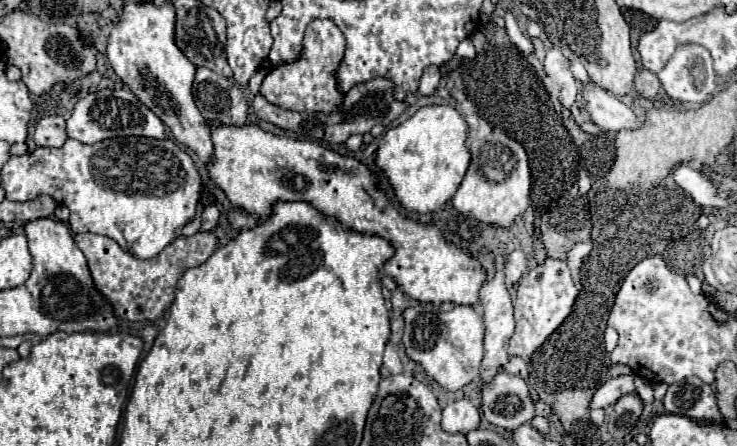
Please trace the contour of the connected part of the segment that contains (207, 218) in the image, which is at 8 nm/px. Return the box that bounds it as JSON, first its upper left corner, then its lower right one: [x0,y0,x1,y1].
[199,205,219,231]

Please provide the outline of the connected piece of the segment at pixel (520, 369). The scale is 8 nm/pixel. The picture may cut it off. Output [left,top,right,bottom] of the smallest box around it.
[505,357,527,377]

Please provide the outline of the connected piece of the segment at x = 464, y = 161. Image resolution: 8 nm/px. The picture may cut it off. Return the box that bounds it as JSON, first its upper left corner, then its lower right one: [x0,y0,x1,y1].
[377,105,471,213]

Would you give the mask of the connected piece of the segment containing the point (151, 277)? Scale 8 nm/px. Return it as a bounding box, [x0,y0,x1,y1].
[75,233,217,321]

